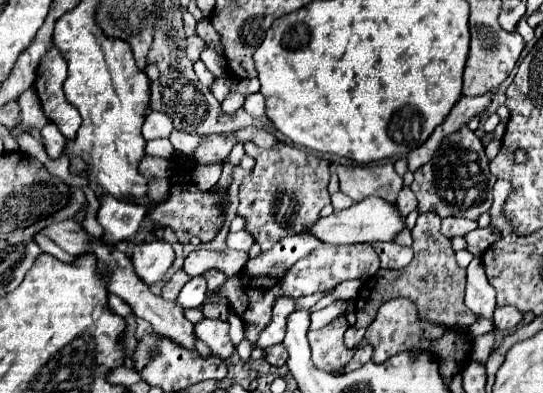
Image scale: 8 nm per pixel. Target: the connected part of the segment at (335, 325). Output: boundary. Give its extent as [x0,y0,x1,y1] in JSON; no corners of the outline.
[309,317,355,373]

